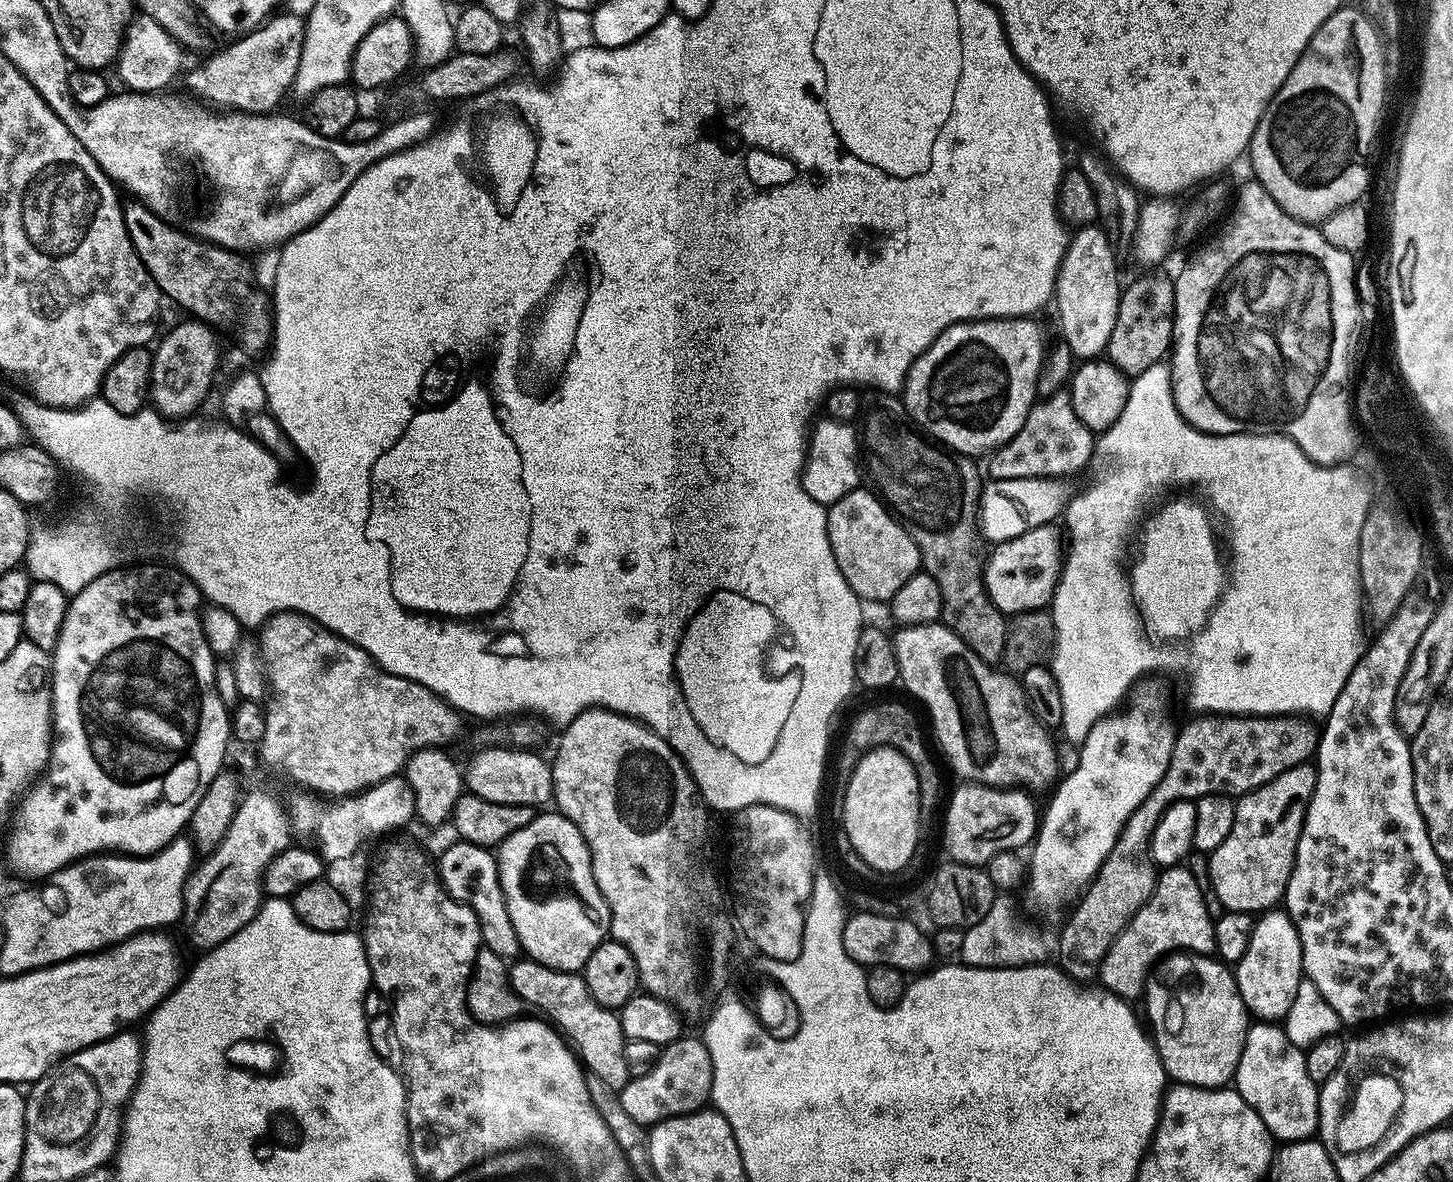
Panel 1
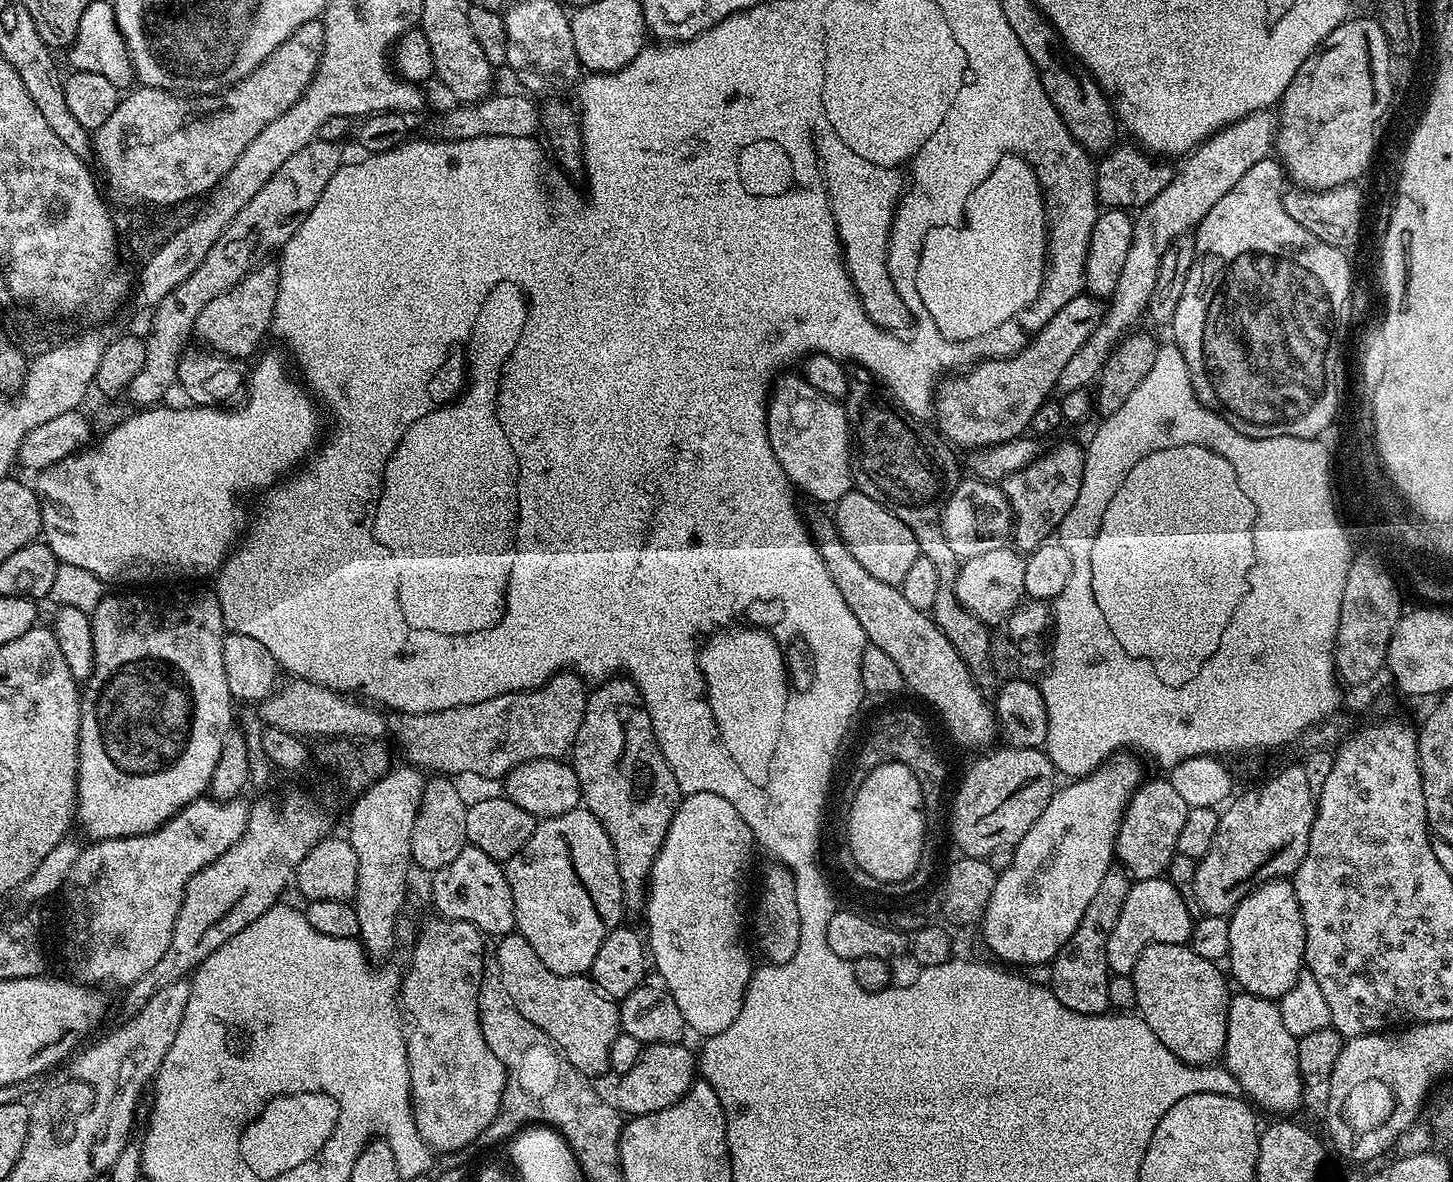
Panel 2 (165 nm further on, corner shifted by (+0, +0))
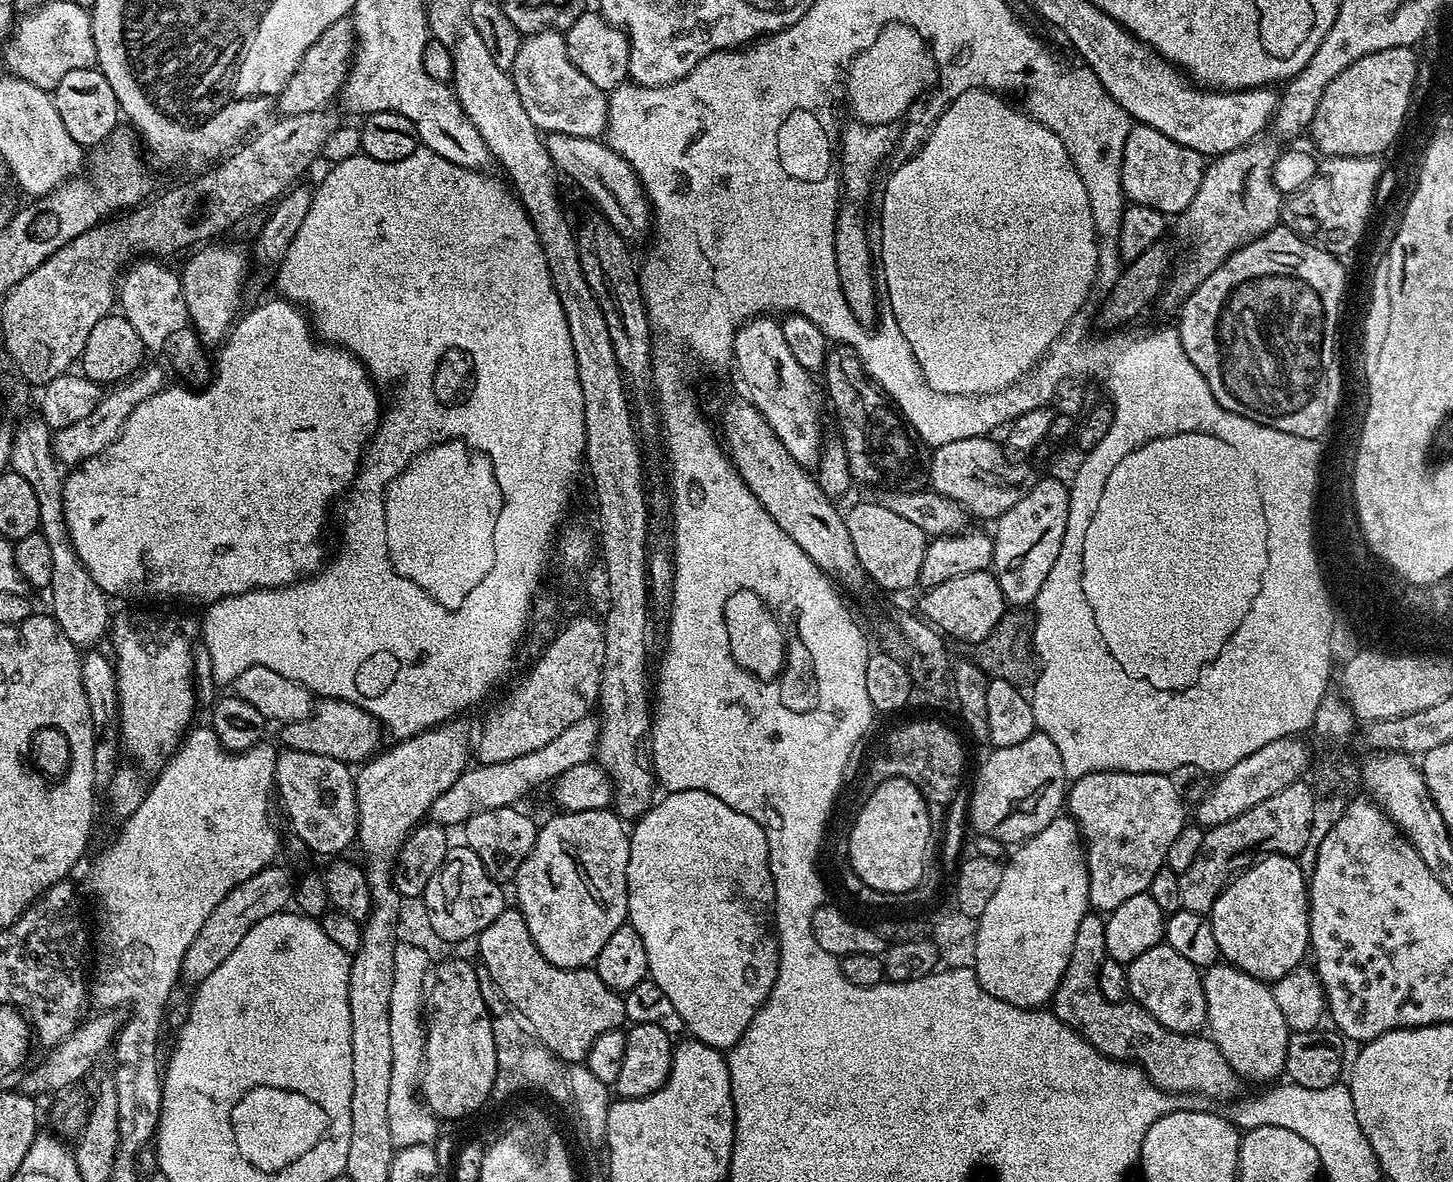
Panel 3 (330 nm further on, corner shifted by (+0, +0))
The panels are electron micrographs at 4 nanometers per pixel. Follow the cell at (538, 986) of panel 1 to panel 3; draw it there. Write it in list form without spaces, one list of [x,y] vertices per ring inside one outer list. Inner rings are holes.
[[[505,907],[504,911],[482,930],[478,937],[480,943],[479,963],[490,970],[490,978],[498,986],[498,990],[510,1002],[510,1006],[532,1029],[537,1038],[548,1047],[552,1053],[560,1057],[561,1061],[579,1064],[587,1061],[590,1046],[598,1038],[598,1034],[606,1034],[606,1030],[620,1028],[625,1023],[624,1001],[621,993],[608,988],[606,982],[591,967],[559,968],[554,966],[538,950],[534,938],[530,938],[530,926],[526,926],[526,918],[522,918],[519,908]]]

